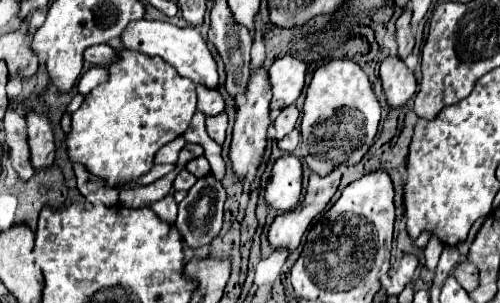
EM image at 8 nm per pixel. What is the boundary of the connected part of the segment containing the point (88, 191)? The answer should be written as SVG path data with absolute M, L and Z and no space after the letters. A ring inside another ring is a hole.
M74 165L74 173L78 179L78 189L80 193L90 201L90 203L104 203L108 207L114 207L114 203L118 203L118 191L116 189L104 189L104 185L86 173L86 169L82 165Z

